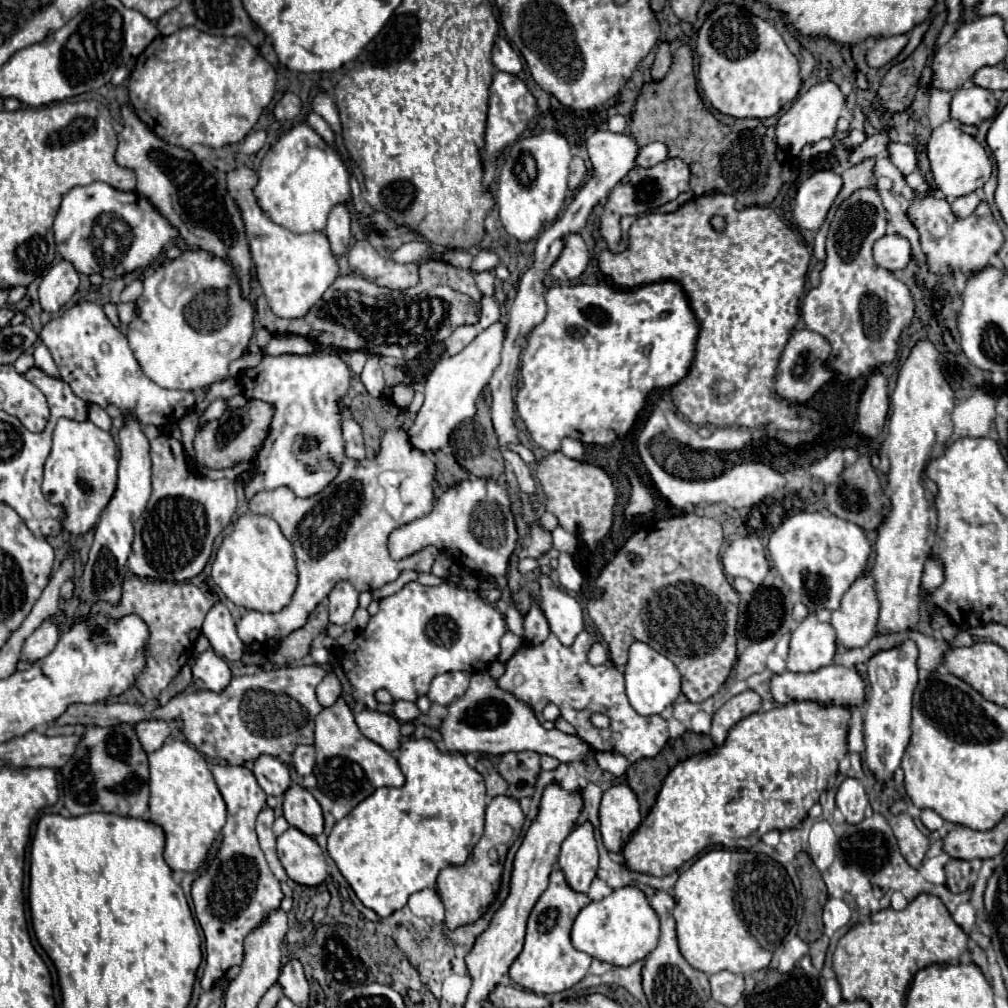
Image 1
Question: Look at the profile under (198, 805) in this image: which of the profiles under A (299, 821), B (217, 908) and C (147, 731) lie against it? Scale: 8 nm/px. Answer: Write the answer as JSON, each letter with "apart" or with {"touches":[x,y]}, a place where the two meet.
{"A":"apart","B":{"touches":[222,798]},"C":{"touches":[160,747]}}

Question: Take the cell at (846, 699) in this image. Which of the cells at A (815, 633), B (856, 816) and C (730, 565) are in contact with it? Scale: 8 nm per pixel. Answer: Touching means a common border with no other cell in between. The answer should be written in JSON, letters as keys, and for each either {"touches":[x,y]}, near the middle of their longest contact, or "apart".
{"A":{"touches":[810,671]},"B":"apart","C":"apart"}

